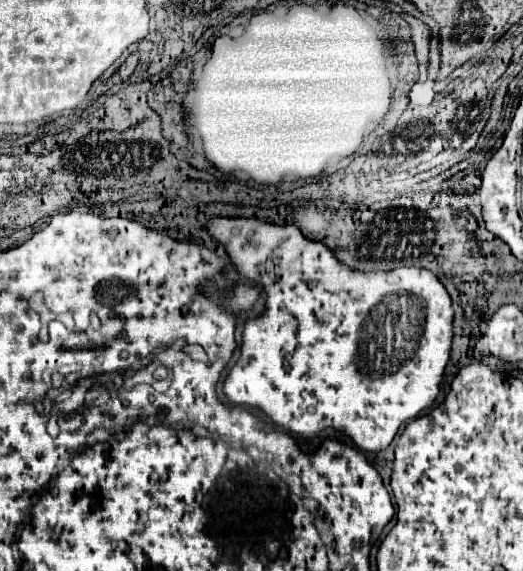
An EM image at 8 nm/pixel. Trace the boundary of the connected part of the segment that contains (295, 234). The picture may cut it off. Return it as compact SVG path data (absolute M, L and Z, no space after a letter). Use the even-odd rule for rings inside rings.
M213 216L207 222L207 232L217 240L227 256L231 258L233 268L237 270L239 276L243 276L249 282L261 284L263 292L267 294L265 300L265 312L257 318L249 318L243 324L243 338L241 338L241 356L227 374L223 382L223 392L227 400L235 406L253 406L259 408L267 414L267 418L277 426L283 428L285 432L299 434L303 440L313 440L317 438L323 430L335 428L337 432L349 436L355 446L363 452L381 452L385 450L391 440L395 438L397 430L401 424L407 424L419 412L427 410L437 394L439 394L439 384L443 380L443 370L451 358L451 342L453 342L453 308L451 308L451 298L445 290L445 286L439 282L439 278L425 268L395 268L395 270L377 270L377 272L363 272L363 270L353 270L347 268L347 264L339 262L335 254L321 242L307 240L301 230L293 224L289 226L277 226L271 222L261 222L255 218L223 218L223 216ZM421 308L425 308L425 324L423 324L423 334L421 334Z

